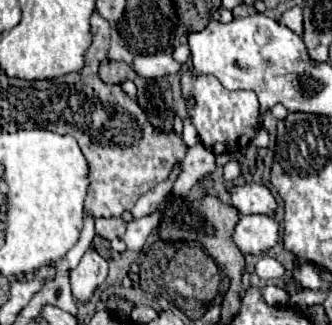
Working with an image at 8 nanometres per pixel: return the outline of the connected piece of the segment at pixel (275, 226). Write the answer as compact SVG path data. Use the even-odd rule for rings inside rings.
M242 216L234 230L234 242L244 254L262 256L282 242L282 226L272 216Z

